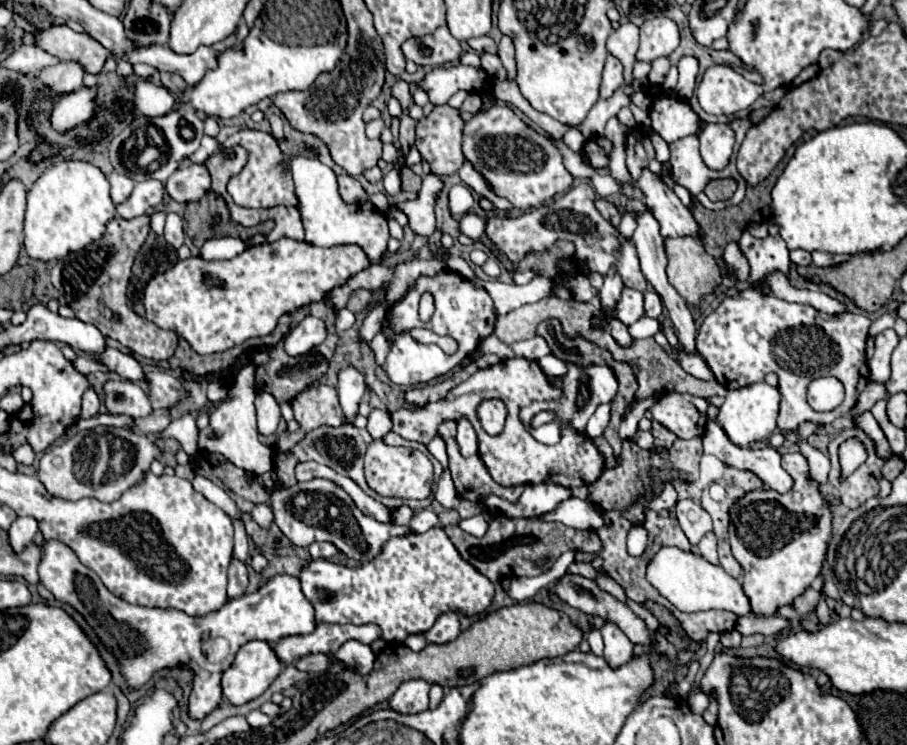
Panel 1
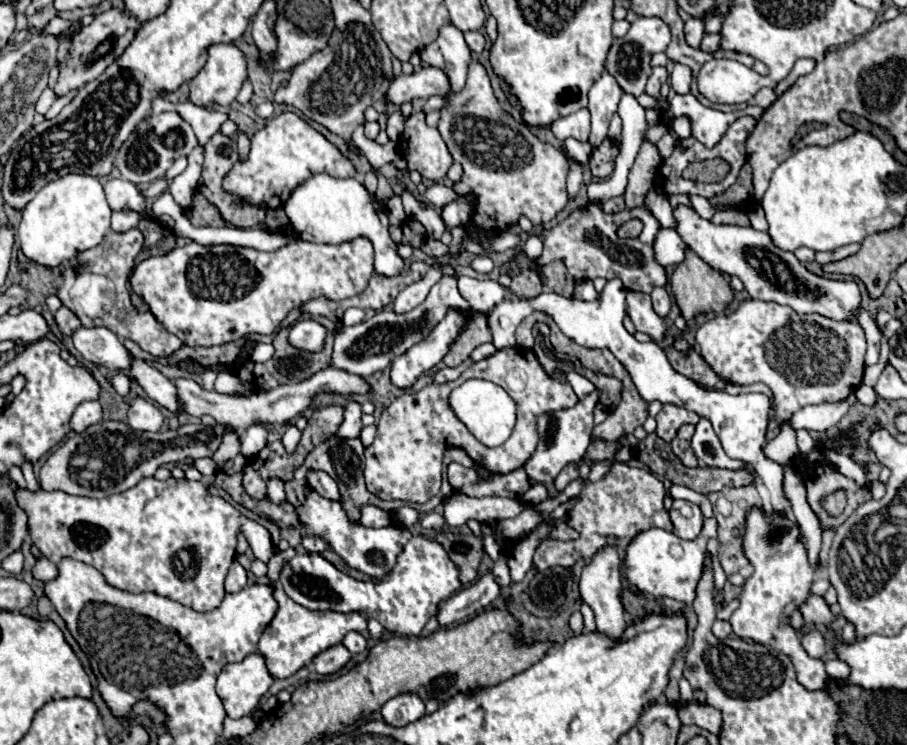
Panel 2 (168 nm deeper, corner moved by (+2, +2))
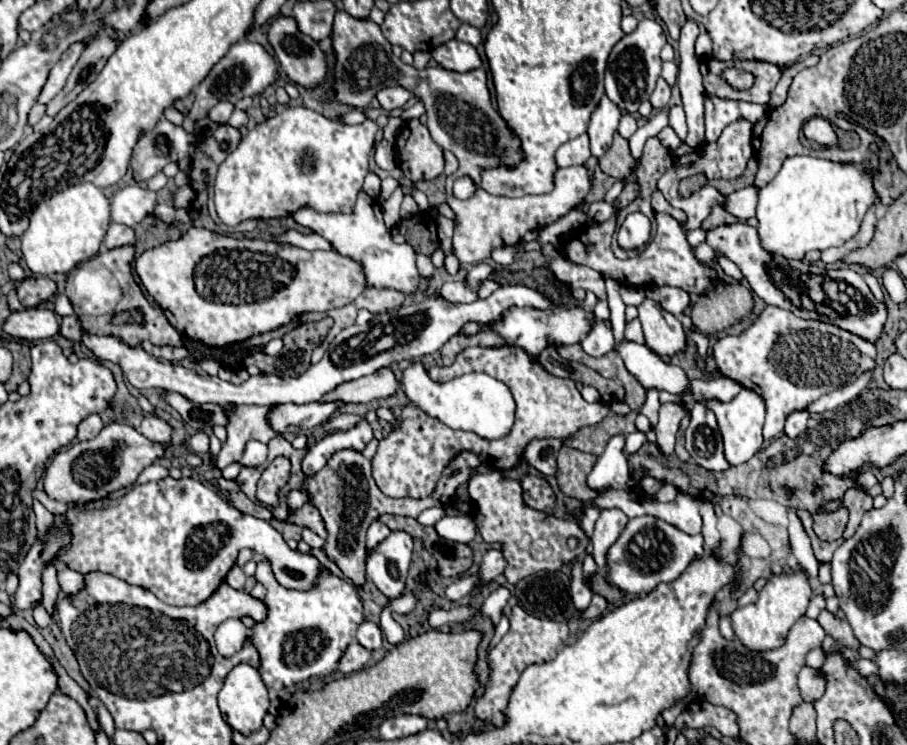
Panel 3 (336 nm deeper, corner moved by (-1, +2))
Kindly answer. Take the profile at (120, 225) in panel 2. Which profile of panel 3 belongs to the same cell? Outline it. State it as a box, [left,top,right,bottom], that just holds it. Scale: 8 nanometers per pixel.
[105,222,135,250]

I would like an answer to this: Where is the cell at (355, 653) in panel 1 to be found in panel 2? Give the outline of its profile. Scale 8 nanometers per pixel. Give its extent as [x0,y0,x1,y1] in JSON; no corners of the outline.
[342,632,368,654]

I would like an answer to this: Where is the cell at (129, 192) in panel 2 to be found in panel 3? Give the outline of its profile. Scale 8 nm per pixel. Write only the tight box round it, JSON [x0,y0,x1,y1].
[111,186,155,228]

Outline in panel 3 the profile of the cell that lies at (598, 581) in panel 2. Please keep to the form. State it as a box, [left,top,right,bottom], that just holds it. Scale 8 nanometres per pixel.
[593,508,627,574]

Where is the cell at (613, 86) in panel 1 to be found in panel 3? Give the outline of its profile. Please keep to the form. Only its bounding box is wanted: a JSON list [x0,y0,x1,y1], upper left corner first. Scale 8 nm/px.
[587,96,621,158]

